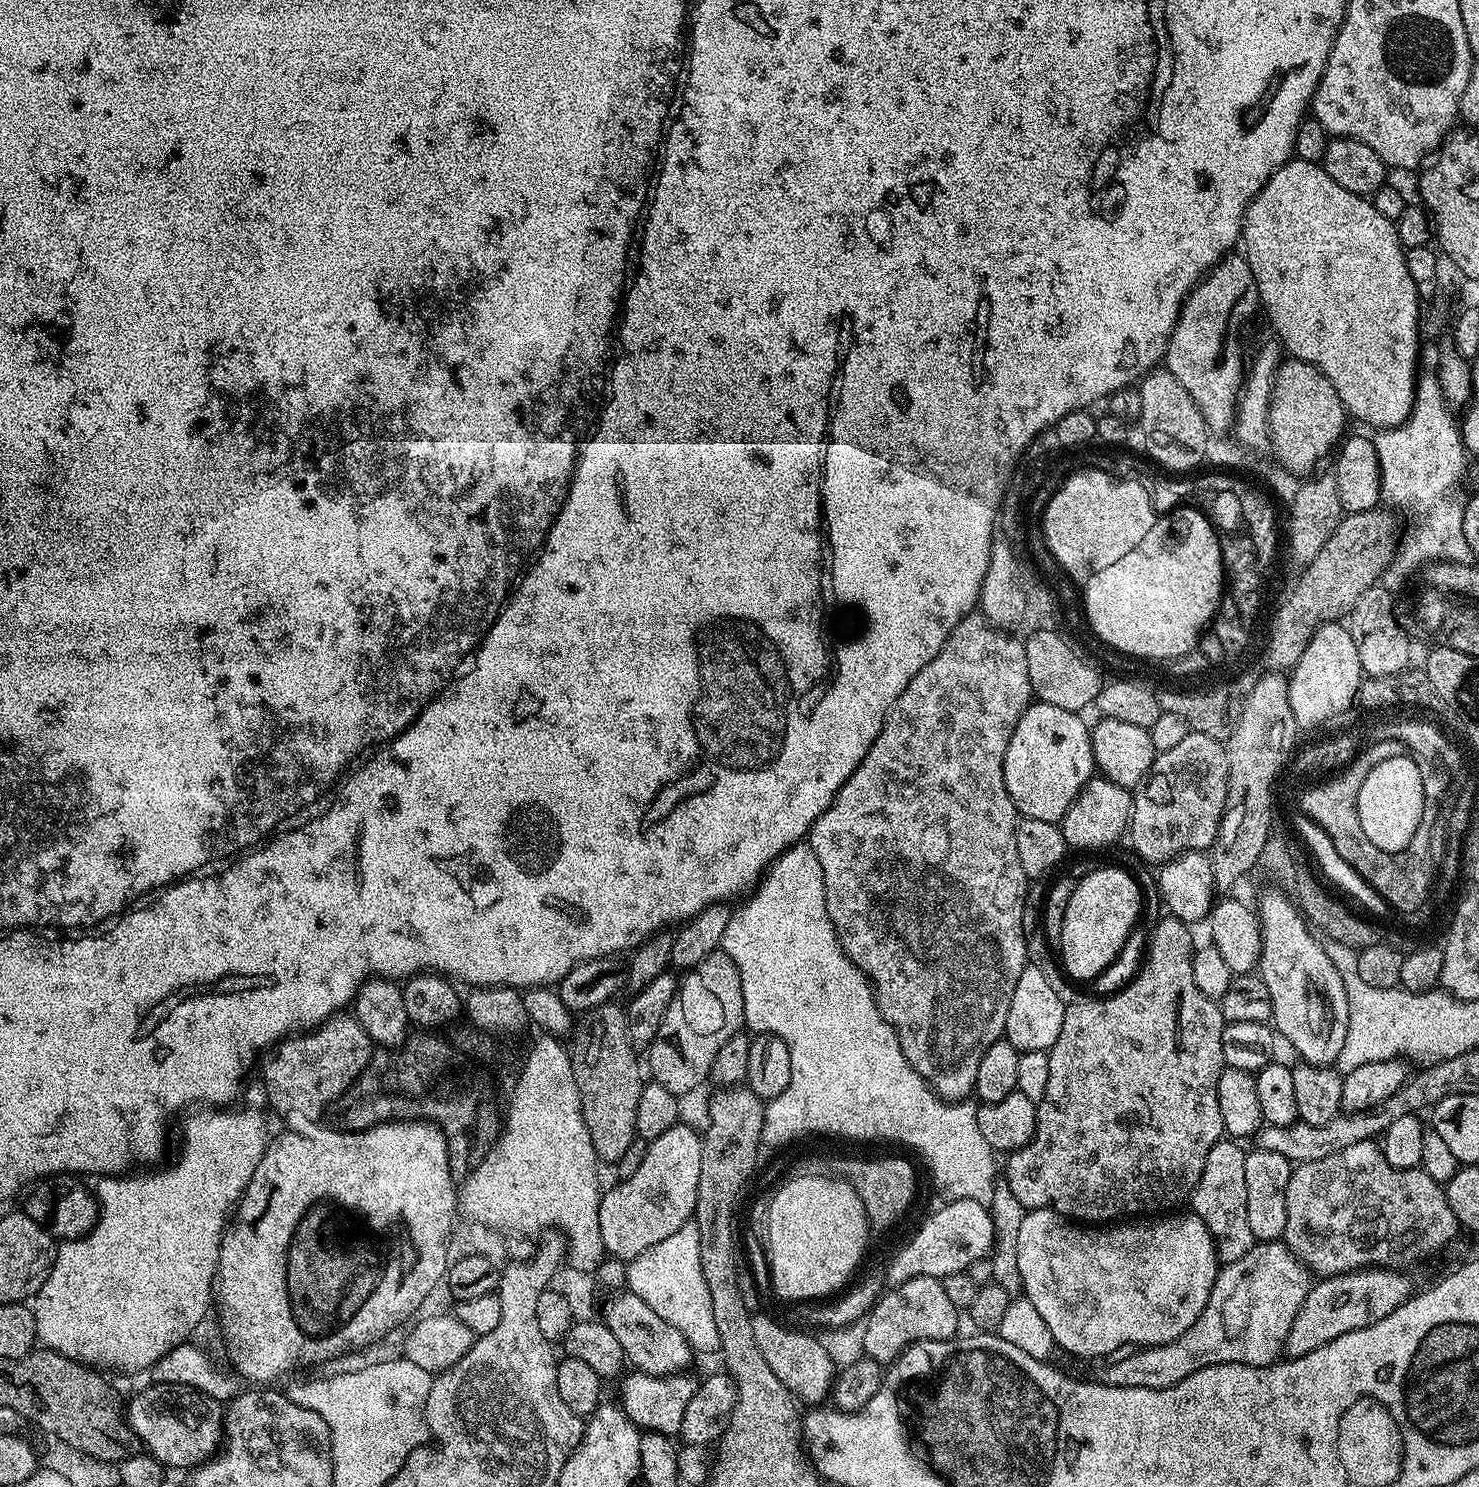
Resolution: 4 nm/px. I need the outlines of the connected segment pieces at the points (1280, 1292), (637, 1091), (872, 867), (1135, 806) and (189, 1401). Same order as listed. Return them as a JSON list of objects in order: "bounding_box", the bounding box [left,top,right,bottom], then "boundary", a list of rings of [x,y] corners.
[{"bounding_box":[1099,1240,1314,1388],"boundary":[[[1280,1240],[1257,1242],[1250,1251],[1242,1254],[1242,1258],[1238,1258],[1238,1262],[1224,1264],[1217,1271],[1206,1310],[1202,1310],[1202,1314],[1196,1319],[1194,1326],[1186,1330],[1186,1334],[1178,1334],[1178,1338],[1174,1338],[1174,1342],[1169,1344],[1140,1346],[1129,1356],[1101,1363],[1099,1383],[1123,1388],[1173,1388],[1175,1384],[1182,1382],[1182,1378],[1190,1378],[1190,1374],[1206,1366],[1245,1364],[1264,1368],[1267,1364],[1275,1364],[1281,1359],[1290,1326],[1294,1326],[1294,1318],[1302,1302],[1306,1302],[1313,1283],[1314,1276],[1308,1265],[1297,1260],[1287,1244]]]},{"bounding_box":[570,1002,645,1166],"boundary":[[[609,1002],[594,1010],[583,1013],[575,1025],[570,1037],[570,1055],[574,1066],[574,1082],[578,1082],[578,1098],[582,1118],[586,1122],[586,1130],[590,1134],[590,1142],[594,1142],[597,1161],[604,1160],[609,1166],[615,1165],[630,1150],[630,1142],[637,1139],[636,1119],[638,1118],[638,1098],[642,1098],[645,1077],[640,1077],[642,1064],[636,1061],[637,1049],[633,1048],[628,1037],[628,1017],[625,1009]]]},{"bounding_box":[806,614,1034,1102],"boundary":[[[979,614],[967,616],[962,622],[958,622],[958,626],[952,631],[952,636],[944,643],[942,650],[938,650],[938,654],[934,658],[930,658],[930,662],[926,662],[926,666],[922,666],[922,670],[918,670],[918,674],[914,674],[914,678],[910,678],[910,686],[906,686],[906,690],[902,690],[902,694],[898,694],[898,698],[892,703],[891,710],[884,718],[884,725],[878,738],[874,738],[874,746],[870,746],[866,758],[862,758],[862,762],[852,771],[850,778],[846,778],[846,782],[836,792],[836,797],[832,799],[832,805],[815,820],[806,837],[807,843],[812,845],[814,854],[818,854],[818,866],[822,866],[822,878],[826,890],[826,910],[830,914],[830,922],[834,926],[842,950],[850,958],[850,962],[854,962],[854,966],[858,966],[858,970],[862,970],[862,974],[871,984],[872,990],[876,994],[876,1005],[882,1018],[886,1018],[889,1026],[896,1029],[896,1037],[902,1046],[902,1054],[906,1054],[906,1062],[910,1062],[912,1069],[928,1083],[928,1087],[936,1095],[949,1102],[967,1101],[975,1093],[978,1065],[982,1063],[982,1054],[986,1054],[986,1050],[990,1050],[990,1046],[994,1046],[994,1042],[1002,1039],[1006,1026],[1006,1014],[1010,1014],[1010,998],[1014,998],[1014,986],[1018,986],[1018,974],[1022,974],[1022,970],[1028,964],[1028,942],[1026,931],[1024,932],[1024,899],[1028,896],[1030,878],[1022,870],[1022,862],[1018,862],[1018,842],[1016,841],[1018,813],[1010,794],[1006,790],[1004,759],[1006,758],[1006,746],[1010,746],[1010,738],[1014,734],[1014,726],[1018,726],[1018,718],[1026,711],[1029,704],[1033,703],[1034,697],[1030,686],[1030,670],[1026,670],[1024,640],[1020,638],[1015,640],[1012,636],[1015,635],[993,628]]]},{"bounding_box":[1132,732,1228,866],"boundary":[[[1188,732],[1178,746],[1157,752],[1151,775],[1132,797],[1132,848],[1148,864],[1163,866],[1184,852],[1204,852],[1216,843],[1228,793],[1228,759],[1221,741]]]},{"bounding_box":[126,1384,225,1470],"boundary":[[[153,1384],[145,1387],[145,1392],[140,1392],[132,1401],[127,1401],[126,1404],[126,1419],[128,1424],[132,1427],[133,1434],[136,1435],[137,1441],[141,1445],[145,1444],[147,1455],[154,1457],[158,1463],[172,1468],[184,1468],[183,1470],[191,1470],[198,1464],[203,1464],[205,1460],[211,1460],[216,1455],[218,1449],[222,1444],[222,1437],[224,1435],[224,1413],[225,1409],[222,1407],[221,1401],[210,1398],[209,1396],[203,1396],[198,1390],[193,1388],[187,1388],[186,1386],[178,1386],[177,1384]]]}]

